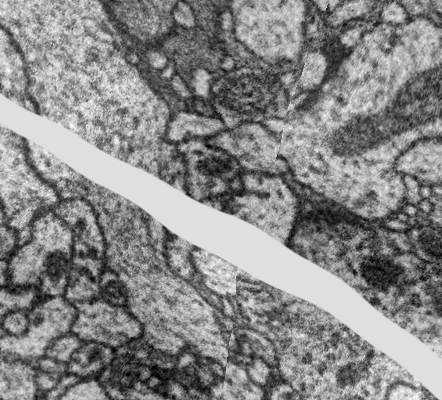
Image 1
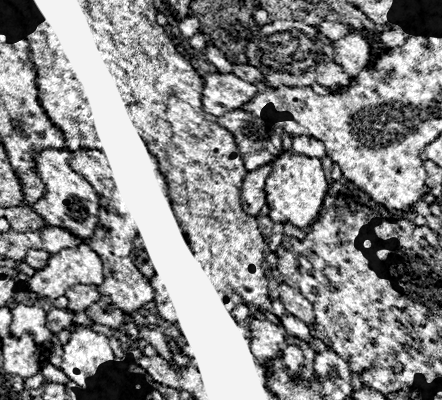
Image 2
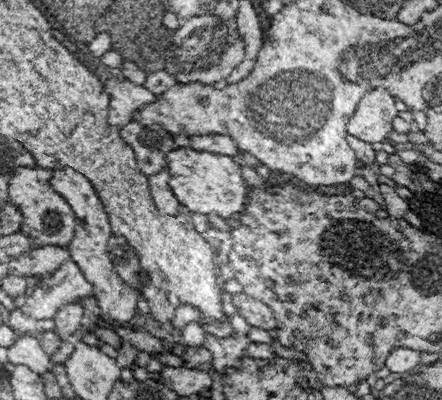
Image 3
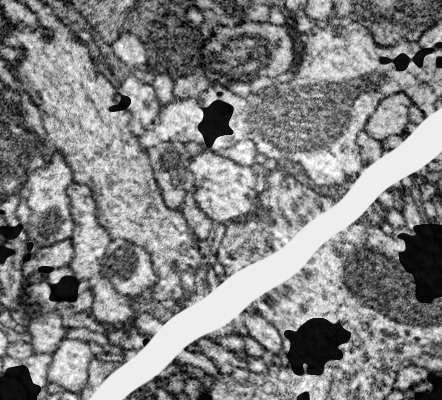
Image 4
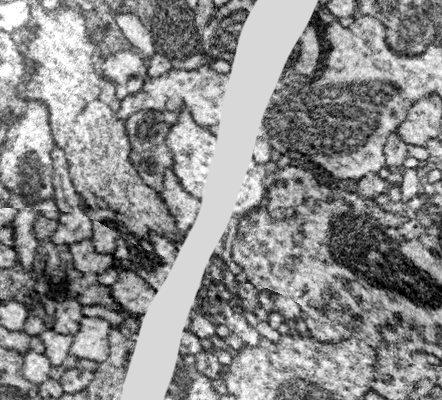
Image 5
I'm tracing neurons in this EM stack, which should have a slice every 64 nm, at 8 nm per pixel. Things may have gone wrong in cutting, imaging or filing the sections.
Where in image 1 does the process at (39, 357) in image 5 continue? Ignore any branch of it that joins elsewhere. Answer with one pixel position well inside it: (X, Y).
(13, 385)

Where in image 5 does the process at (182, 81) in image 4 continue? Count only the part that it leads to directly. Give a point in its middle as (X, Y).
(193, 62)

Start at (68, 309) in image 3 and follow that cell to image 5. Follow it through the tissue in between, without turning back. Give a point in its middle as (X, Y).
(68, 320)

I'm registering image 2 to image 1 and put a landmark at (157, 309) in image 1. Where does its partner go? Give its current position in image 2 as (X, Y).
(215, 256)

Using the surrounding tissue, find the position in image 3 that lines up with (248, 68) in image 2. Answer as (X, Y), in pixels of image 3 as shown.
(156, 77)

